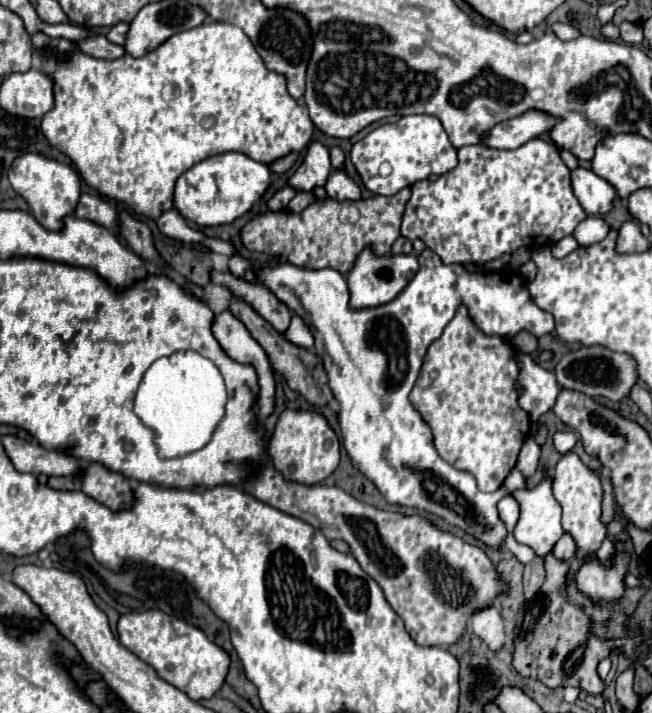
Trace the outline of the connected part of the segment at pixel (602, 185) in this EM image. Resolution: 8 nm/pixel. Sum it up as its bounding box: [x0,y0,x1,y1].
[572,166,616,214]

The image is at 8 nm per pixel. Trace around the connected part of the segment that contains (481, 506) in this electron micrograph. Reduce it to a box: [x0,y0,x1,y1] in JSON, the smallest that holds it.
[258,248,554,550]

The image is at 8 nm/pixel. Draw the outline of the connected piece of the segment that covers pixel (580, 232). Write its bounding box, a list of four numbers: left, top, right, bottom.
[574,216,610,246]

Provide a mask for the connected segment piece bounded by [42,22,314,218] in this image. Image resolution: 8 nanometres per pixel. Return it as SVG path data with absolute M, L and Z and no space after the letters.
M212 22L212 24L202 24L198 28L192 28L192 30L178 32L176 36L172 36L164 44L160 44L160 48L148 52L142 58L124 54L118 60L100 60L100 58L92 58L84 52L74 52L72 56L68 56L68 60L56 60L54 56L46 54L46 56L42 56L42 62L44 62L44 72L54 80L54 100L56 100L54 108L44 116L44 122L42 122L44 136L48 136L48 142L52 146L56 146L58 150L62 150L76 164L78 172L88 182L88 186L92 186L94 190L98 190L100 194L104 194L108 198L114 198L116 202L124 204L126 208L132 208L132 212L136 212L140 216L158 218L164 210L170 210L172 208L172 188L176 184L176 176L184 174L188 168L192 168L192 164L196 164L208 156L222 154L222 152L242 152L246 156L252 156L256 162L270 164L294 150L296 152L304 150L312 140L314 124L308 116L308 108L300 106L296 100L292 100L292 96L288 96L284 76L266 70L264 62L260 60L258 52L254 50L252 42L248 40L248 36L244 36L244 32L240 32L240 28L236 28L234 24Z

